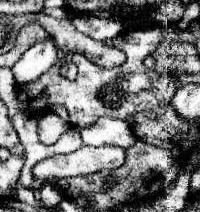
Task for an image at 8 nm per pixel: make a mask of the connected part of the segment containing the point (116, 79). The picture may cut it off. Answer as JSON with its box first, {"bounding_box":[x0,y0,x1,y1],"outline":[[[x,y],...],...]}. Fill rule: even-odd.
{"bounding_box":[16,24,174,128],"outline":[[[158,24],[126,28],[118,38],[114,38],[114,46],[126,52],[126,62],[118,68],[96,68],[82,54],[74,54],[72,62],[78,68],[76,80],[66,80],[60,74],[60,66],[54,64],[44,76],[34,80],[34,84],[16,86],[16,100],[22,112],[34,116],[40,112],[54,112],[56,106],[64,106],[68,110],[70,122],[76,128],[92,126],[100,116],[114,116],[124,122],[132,120],[132,114],[138,110],[156,110],[172,102],[174,96],[174,78],[170,74],[158,74],[148,70],[142,62],[144,58],[164,40],[164,28]]]}

